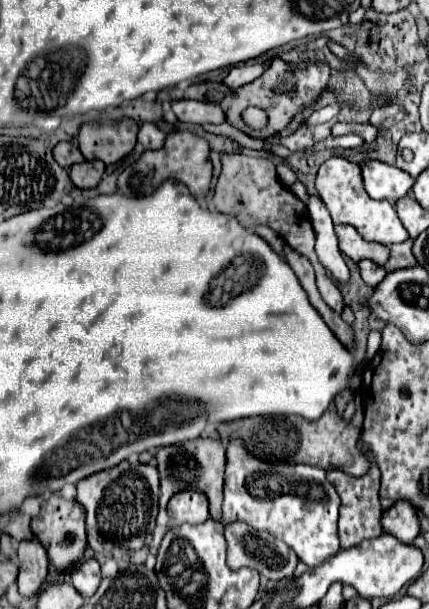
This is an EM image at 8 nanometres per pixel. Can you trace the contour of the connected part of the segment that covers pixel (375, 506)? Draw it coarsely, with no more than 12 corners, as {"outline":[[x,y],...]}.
{"outline":[[379,468],[369,474],[327,470],[341,496],[341,550],[383,534]]}

